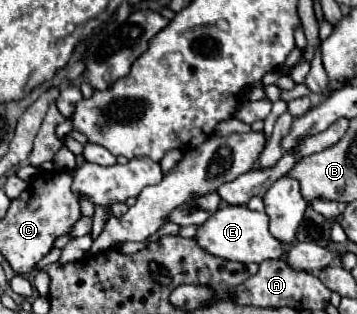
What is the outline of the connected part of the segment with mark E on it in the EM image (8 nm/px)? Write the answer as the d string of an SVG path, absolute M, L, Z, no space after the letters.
M229 205L219 209L209 221L203 223L195 239L207 253L239 263L261 263L267 259L279 259L283 255L283 243L269 235L269 215L263 211L251 211L245 205Z

